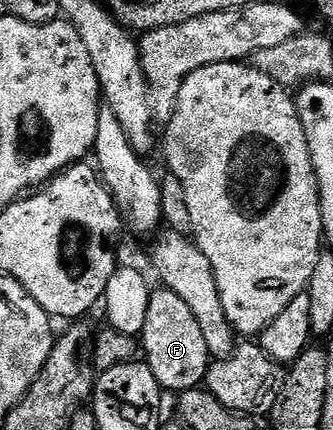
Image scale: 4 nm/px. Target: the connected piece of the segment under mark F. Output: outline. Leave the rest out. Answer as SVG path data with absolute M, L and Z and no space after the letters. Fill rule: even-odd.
M158 287L150 294L148 319L140 334L140 349L144 354L145 364L149 365L152 375L161 383L163 390L174 392L174 395L197 389L205 382L206 371L212 364L212 346L204 339L196 315L180 295L170 289ZM146 353L146 357L145 357Z

